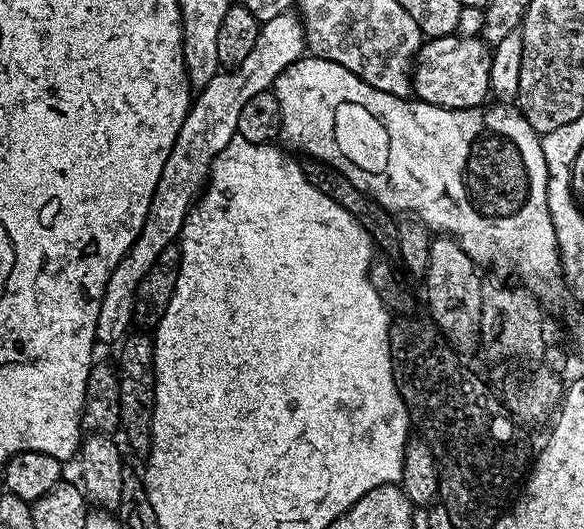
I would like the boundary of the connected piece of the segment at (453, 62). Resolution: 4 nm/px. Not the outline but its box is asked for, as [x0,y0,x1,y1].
[411,34,492,110]

